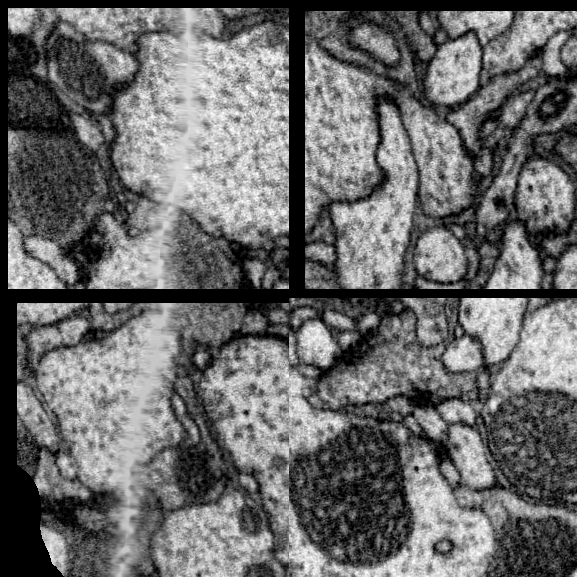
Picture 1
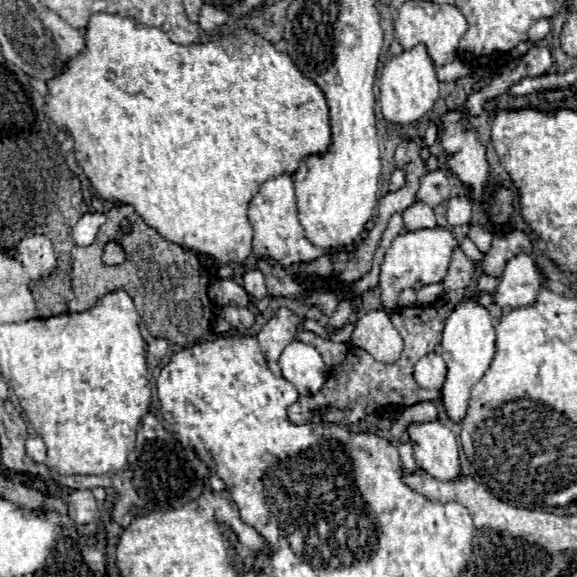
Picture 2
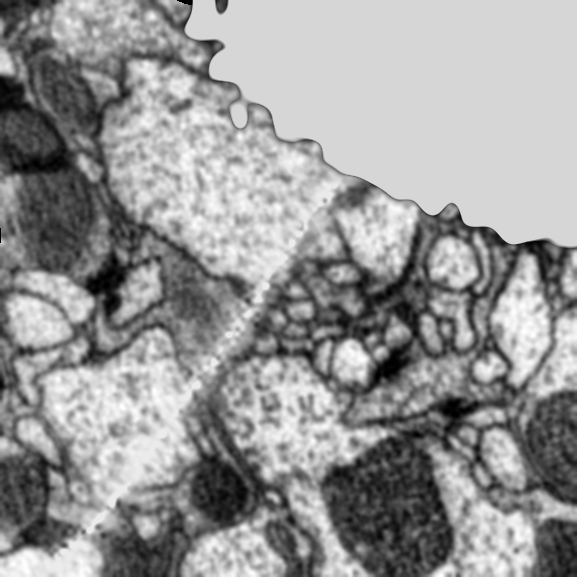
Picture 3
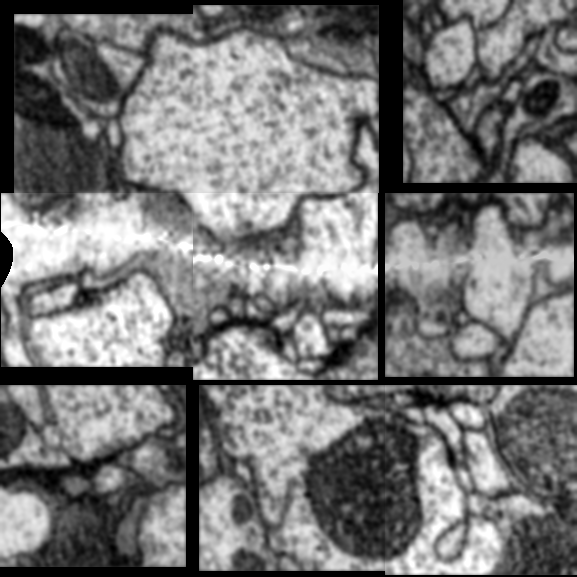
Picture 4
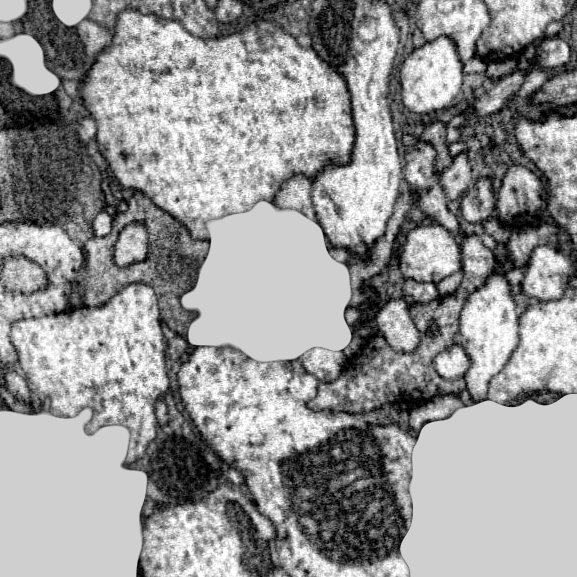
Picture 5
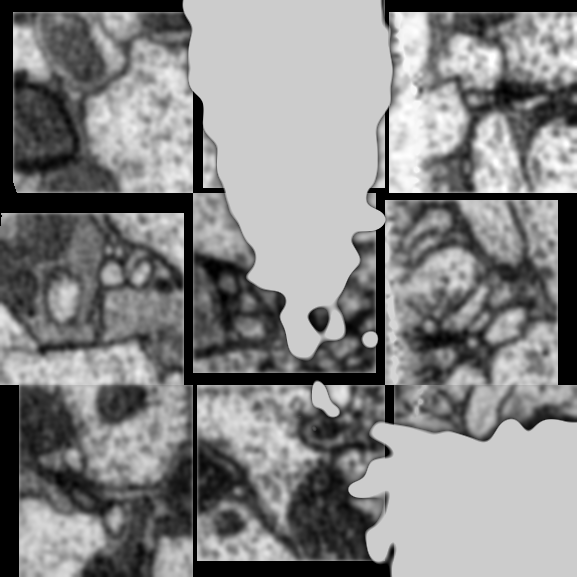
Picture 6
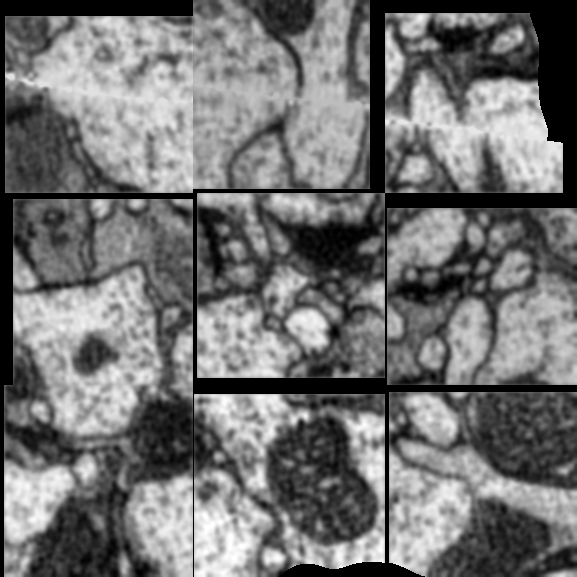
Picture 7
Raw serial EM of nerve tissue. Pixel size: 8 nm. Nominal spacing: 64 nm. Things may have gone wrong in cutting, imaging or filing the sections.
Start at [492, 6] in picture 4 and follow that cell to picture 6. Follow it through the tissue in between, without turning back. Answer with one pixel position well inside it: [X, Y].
[480, 64]

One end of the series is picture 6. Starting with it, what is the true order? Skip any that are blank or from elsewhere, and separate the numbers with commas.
6, 7, 2, 5, 3, 1, 4

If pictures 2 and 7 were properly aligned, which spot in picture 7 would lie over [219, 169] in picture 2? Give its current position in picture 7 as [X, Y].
[206, 129]

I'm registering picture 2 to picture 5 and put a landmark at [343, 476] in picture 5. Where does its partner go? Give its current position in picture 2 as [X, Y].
[324, 482]

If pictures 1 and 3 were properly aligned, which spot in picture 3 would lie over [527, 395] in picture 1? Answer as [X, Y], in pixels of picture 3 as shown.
[562, 398]

